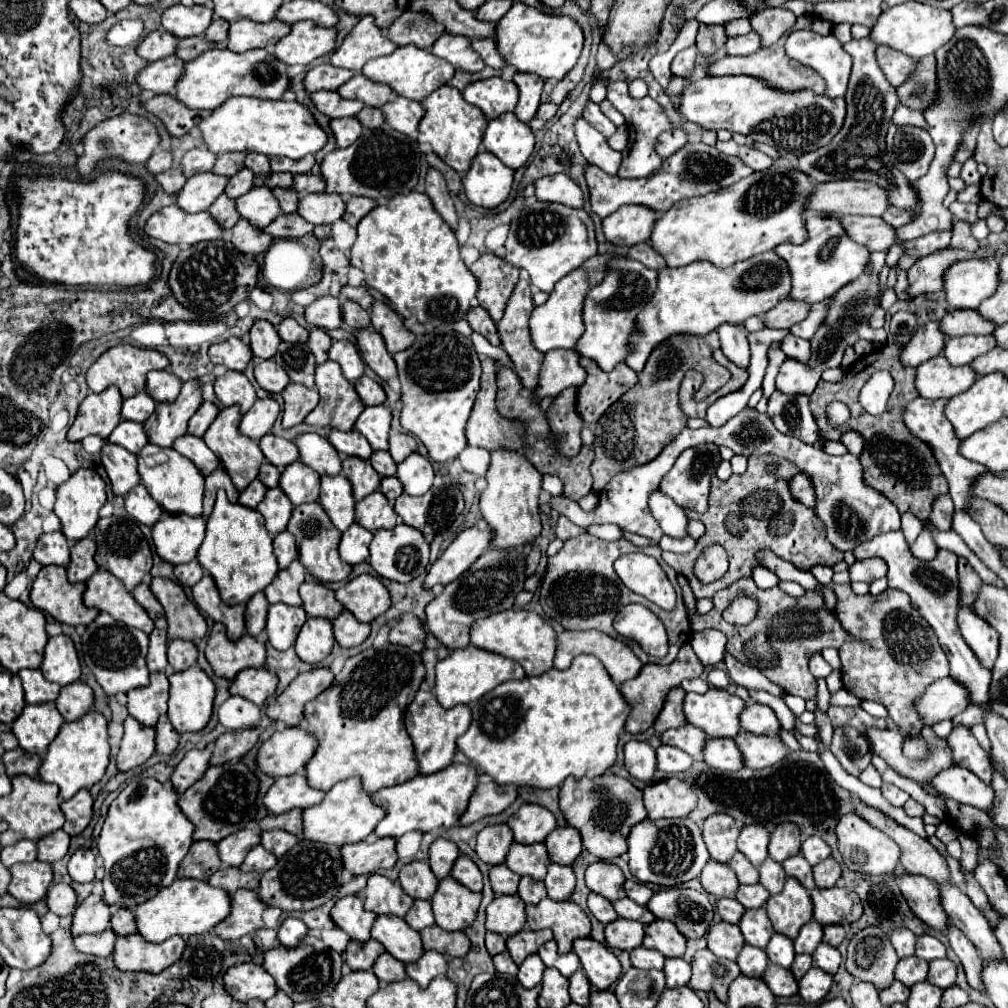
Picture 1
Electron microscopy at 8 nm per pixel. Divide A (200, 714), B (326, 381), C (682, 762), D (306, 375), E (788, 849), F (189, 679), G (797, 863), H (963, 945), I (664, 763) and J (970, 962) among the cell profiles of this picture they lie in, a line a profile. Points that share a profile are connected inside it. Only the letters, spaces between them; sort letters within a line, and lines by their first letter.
A F
B
C I
D
E
G
H J

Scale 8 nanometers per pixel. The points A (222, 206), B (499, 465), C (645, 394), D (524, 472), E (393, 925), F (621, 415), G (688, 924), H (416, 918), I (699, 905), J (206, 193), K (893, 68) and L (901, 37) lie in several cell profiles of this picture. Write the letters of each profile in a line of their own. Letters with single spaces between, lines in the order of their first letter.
A
B D
C F
E
G I
H
J
K
L

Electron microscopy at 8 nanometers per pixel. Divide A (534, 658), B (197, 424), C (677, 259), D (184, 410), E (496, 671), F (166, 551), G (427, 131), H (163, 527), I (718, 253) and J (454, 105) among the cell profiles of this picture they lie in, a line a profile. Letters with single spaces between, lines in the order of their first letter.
A
B
C I
D
E
F H
G J

